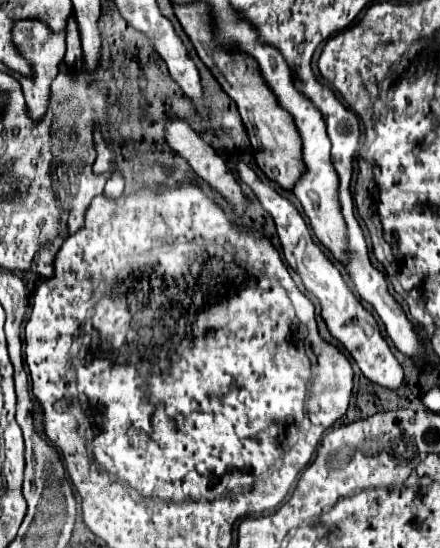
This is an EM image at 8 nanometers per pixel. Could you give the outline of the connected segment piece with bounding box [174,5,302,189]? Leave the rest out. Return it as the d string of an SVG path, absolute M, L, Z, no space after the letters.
M174 5L174 11L200 59L212 71L222 89L236 101L242 121L248 129L258 167L264 171L268 179L276 181L280 187L292 189L294 181L298 181L298 173L302 173L302 157L300 157L302 143L298 141L298 131L294 129L290 117L286 117L286 113L278 109L274 93L270 93L270 89L262 85L262 77L258 77L258 67L254 65L254 61L246 61L246 57L234 57L212 43L210 25L206 25L206 17L202 17L202 5L184 5L184 7Z

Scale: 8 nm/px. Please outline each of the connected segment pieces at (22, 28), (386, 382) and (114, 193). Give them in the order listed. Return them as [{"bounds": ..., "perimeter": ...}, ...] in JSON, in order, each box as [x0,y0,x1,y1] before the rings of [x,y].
[{"bounds":[12,19,66,119],"perimeter":[[[20,19],[12,27],[12,43],[18,47],[20,55],[32,65],[30,77],[20,75],[20,73],[12,73],[12,75],[20,81],[20,85],[24,89],[30,117],[38,119],[46,111],[46,103],[50,99],[50,83],[58,73],[58,63],[64,59],[64,51],[66,51],[64,31],[52,31],[46,23],[38,21],[38,19]]]},{"bounds":[236,161,404,389],"perimeter":[[[238,161],[236,163],[236,171],[238,171],[240,181],[246,183],[254,191],[254,195],[258,197],[258,201],[262,203],[262,207],[272,215],[272,219],[276,223],[276,229],[278,229],[278,237],[280,237],[280,243],[282,243],[284,257],[286,257],[288,265],[302,277],[304,287],[312,295],[318,297],[318,301],[322,305],[322,317],[324,317],[330,333],[348,349],[348,353],[354,357],[356,365],[360,367],[360,371],[364,373],[366,379],[370,379],[372,383],[378,383],[382,387],[398,389],[400,383],[402,383],[402,377],[404,377],[402,375],[402,367],[396,361],[396,357],[394,357],[390,345],[386,343],[386,339],[380,335],[380,329],[378,329],[376,319],[360,305],[360,301],[348,289],[348,285],[342,279],[340,271],[332,265],[332,261],[322,251],[322,247],[318,243],[314,243],[304,217],[274,187],[262,183],[258,179],[258,175],[252,171],[252,167],[248,167],[244,161]]]},{"bounds":[104,171,124,197],"perimeter":[[[112,171],[112,177],[110,177],[110,181],[106,183],[104,193],[106,193],[108,197],[120,197],[122,191],[124,191],[124,179],[122,179],[122,175],[120,175],[118,171]]]}]

